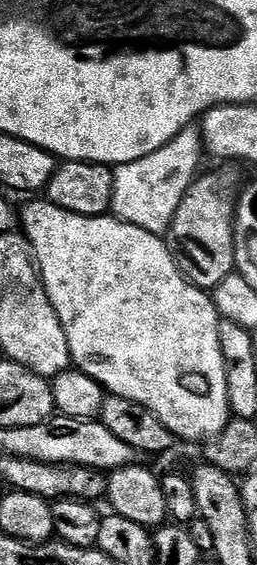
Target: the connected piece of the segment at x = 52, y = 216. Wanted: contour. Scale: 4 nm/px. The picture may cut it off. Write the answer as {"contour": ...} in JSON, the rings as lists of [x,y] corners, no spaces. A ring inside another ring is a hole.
{"contour":[[[46,201],[31,203],[27,208],[22,208],[21,231],[31,243],[33,258],[38,266],[39,275],[43,279],[43,288],[45,293],[49,293],[49,301],[53,301],[53,309],[65,329],[72,364],[89,377],[96,379],[104,392],[120,395],[129,401],[137,401],[137,405],[145,405],[150,411],[157,413],[157,417],[161,417],[161,425],[165,425],[165,429],[173,432],[176,440],[206,441],[215,435],[220,435],[227,422],[233,418],[229,405],[229,393],[225,385],[225,361],[221,357],[221,341],[217,337],[217,325],[221,316],[215,307],[214,298],[204,288],[194,287],[179,272],[176,256],[171,256],[170,249],[163,244],[164,240],[137,225],[123,223],[110,214],[78,215]]]}

